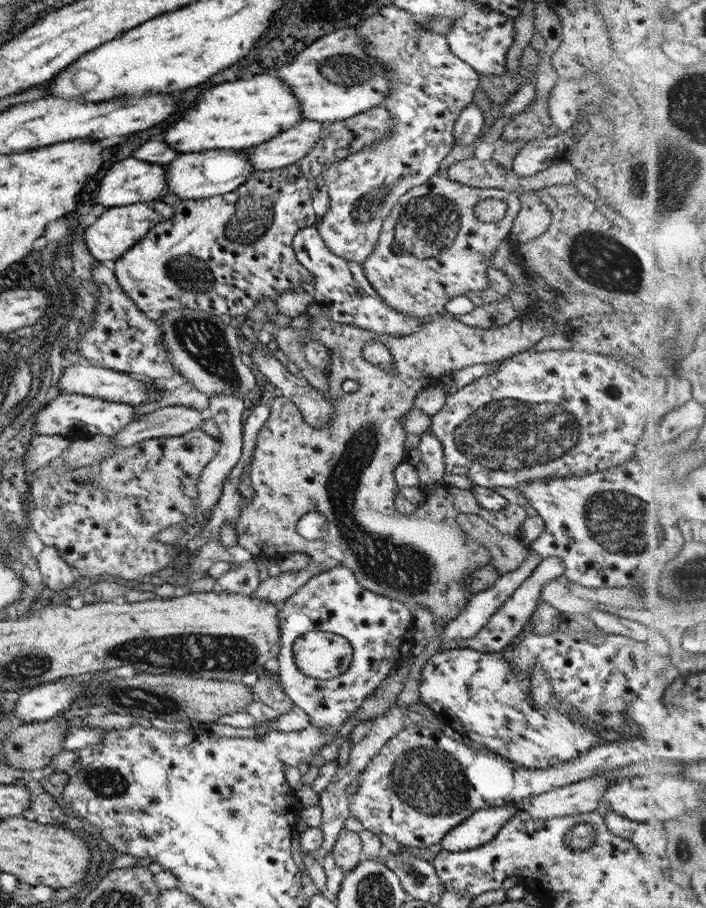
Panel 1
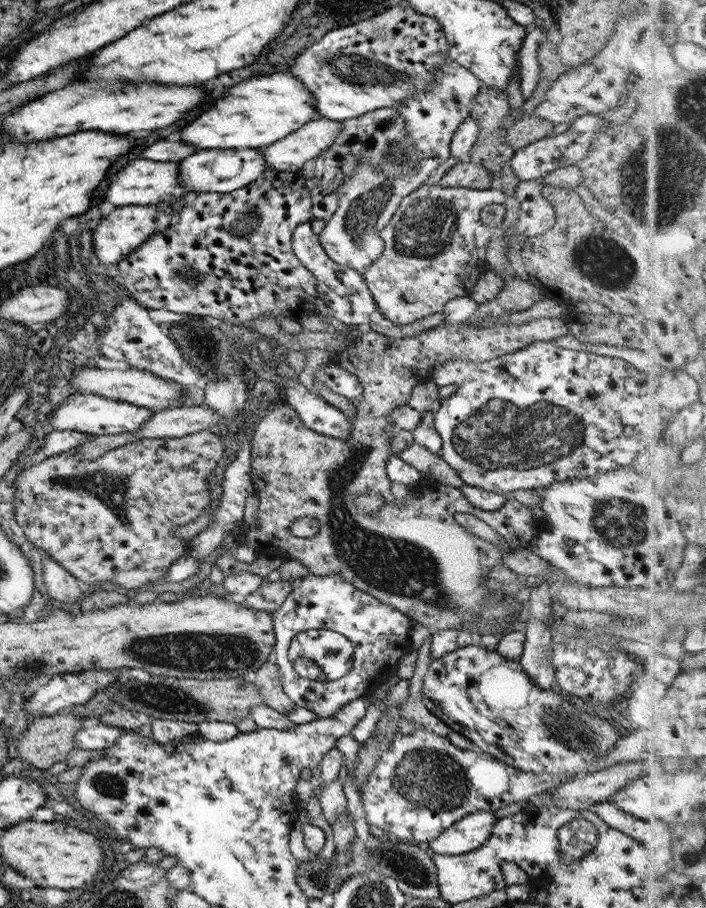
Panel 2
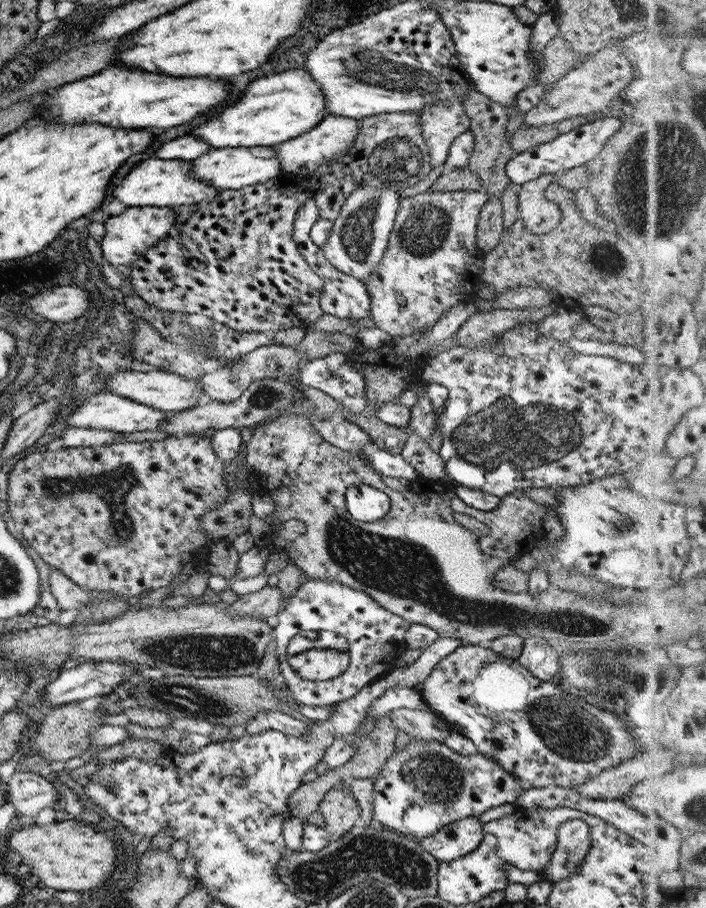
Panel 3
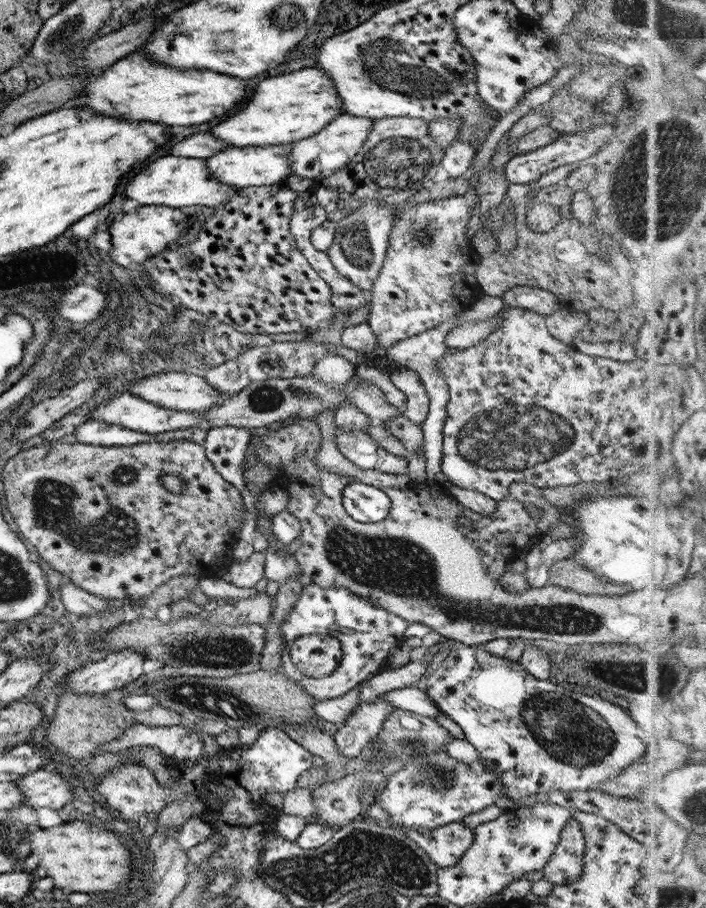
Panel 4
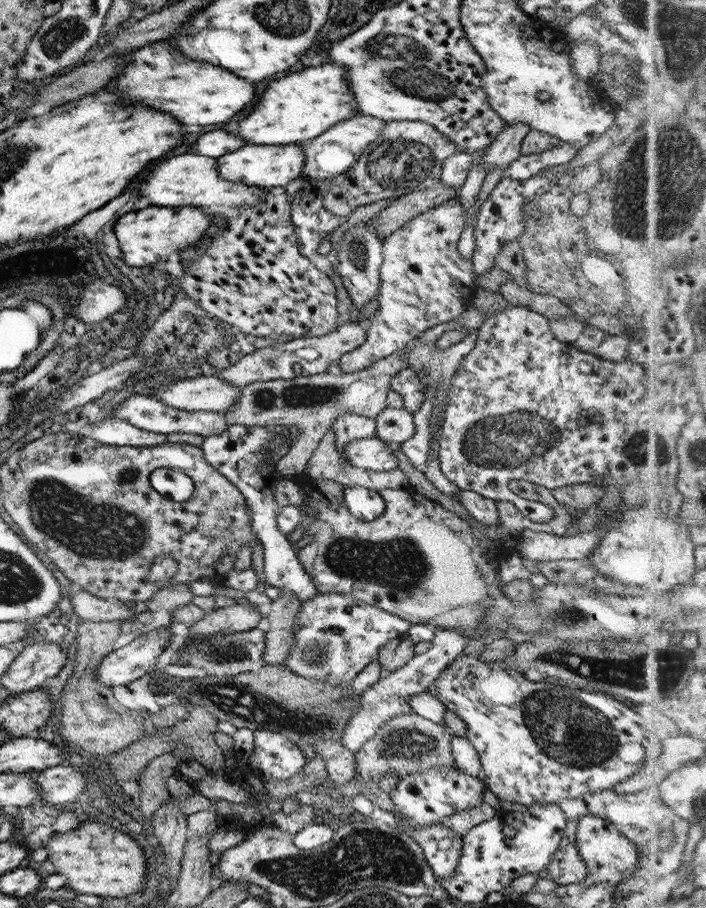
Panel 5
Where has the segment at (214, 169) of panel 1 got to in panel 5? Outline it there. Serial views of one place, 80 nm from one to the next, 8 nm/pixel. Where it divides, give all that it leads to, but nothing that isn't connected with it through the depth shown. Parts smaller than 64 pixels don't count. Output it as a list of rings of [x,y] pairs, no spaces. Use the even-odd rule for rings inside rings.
[[[299,144],[290,145],[247,145],[216,158],[219,176],[228,181],[239,181],[249,186],[287,186],[299,178],[304,165],[303,151]]]

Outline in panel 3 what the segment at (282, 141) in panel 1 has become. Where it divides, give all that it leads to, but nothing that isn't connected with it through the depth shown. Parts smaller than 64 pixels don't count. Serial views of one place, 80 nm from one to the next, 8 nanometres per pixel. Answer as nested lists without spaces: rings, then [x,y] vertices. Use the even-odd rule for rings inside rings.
[[[327,114],[311,130],[285,142],[275,144],[273,148],[279,159],[282,172],[291,173],[300,179],[309,178],[309,174],[316,169],[318,164],[331,162],[348,152],[348,148],[352,147],[356,136],[358,136],[359,127],[360,122],[355,119]]]

